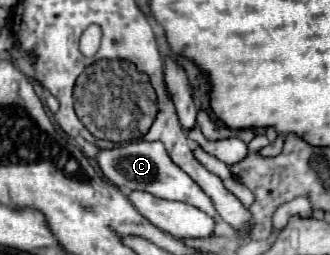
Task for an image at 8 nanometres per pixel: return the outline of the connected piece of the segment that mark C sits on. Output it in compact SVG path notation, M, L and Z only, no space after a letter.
M130 141L122 147L116 149L106 149L98 153L98 165L104 173L104 177L116 185L116 187L124 187L130 191L146 191L158 199L174 199L174 201L184 201L190 203L198 209L202 209L208 215L216 215L216 209L210 201L210 197L192 181L190 175L186 175L178 165L174 165L174 161L168 157L164 145L160 141Z

